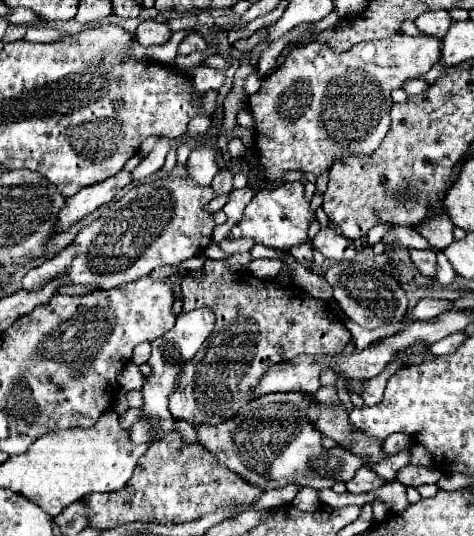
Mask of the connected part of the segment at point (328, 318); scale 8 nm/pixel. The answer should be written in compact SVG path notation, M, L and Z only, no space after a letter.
M207 259L203 265L203 273L199 277L187 275L181 281L181 293L183 293L183 311L209 307L217 317L213 333L201 345L199 353L187 363L183 363L177 387L169 395L171 415L177 419L185 419L189 423L217 425L219 421L233 417L239 411L239 407L249 403L247 397L249 389L257 385L259 377L271 363L281 363L301 353L307 355L337 353L349 343L347 327L341 321L335 323L333 313L321 299L307 295L303 289L295 285L279 285L279 281L273 279L257 279L249 271L233 271L225 265L225 261Z

